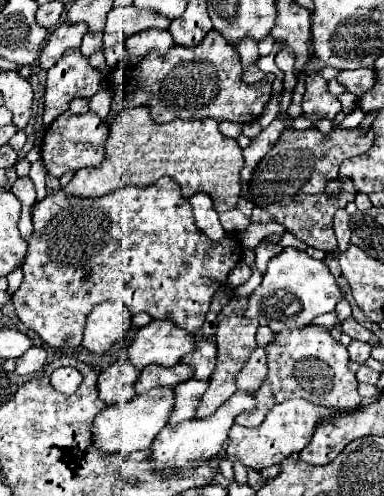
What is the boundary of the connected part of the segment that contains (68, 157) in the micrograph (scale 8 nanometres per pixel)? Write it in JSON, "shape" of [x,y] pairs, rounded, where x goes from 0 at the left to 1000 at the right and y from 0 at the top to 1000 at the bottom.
{"shape":[[[180,222],[164,226],[122,262],[107,294],[107,315],[122,347],[143,359],[159,359],[180,343],[206,343],[227,335],[258,335],[273,323],[273,282],[284,274],[284,258],[273,246],[247,230],[185,230]]]}

